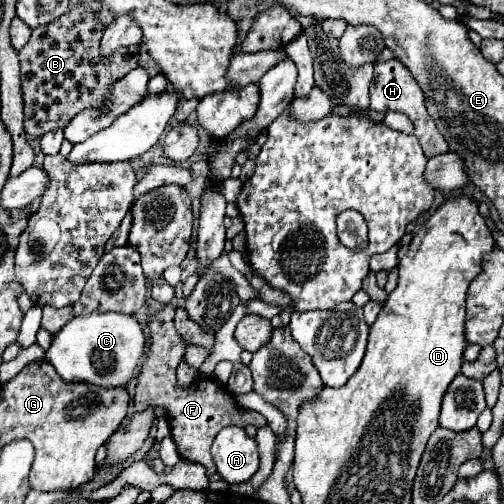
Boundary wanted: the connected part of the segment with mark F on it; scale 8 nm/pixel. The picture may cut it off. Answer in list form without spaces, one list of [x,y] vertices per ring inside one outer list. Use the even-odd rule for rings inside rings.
[[[166,304],[162,306],[160,312],[156,312],[154,316],[148,318],[148,328],[150,328],[150,348],[146,354],[146,360],[140,366],[140,374],[138,374],[138,384],[136,384],[136,394],[134,394],[134,408],[136,412],[146,410],[148,406],[152,406],[152,400],[156,406],[162,406],[166,410],[168,416],[168,424],[170,424],[170,436],[176,444],[176,450],[180,454],[180,458],[190,460],[190,462],[198,462],[206,468],[206,476],[212,478],[212,456],[210,456],[210,446],[216,438],[216,434],[226,428],[226,426],[264,426],[266,418],[254,410],[242,410],[232,392],[228,390],[226,384],[220,384],[218,380],[214,380],[212,376],[204,378],[200,376],[196,382],[192,382],[190,386],[180,386],[176,380],[176,368],[182,362],[188,342],[176,332],[174,328],[174,320],[172,320],[172,312],[174,306]]]

